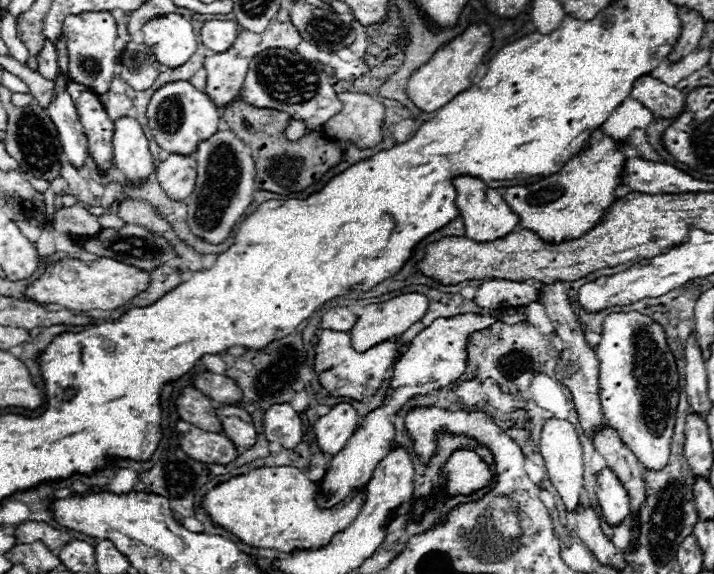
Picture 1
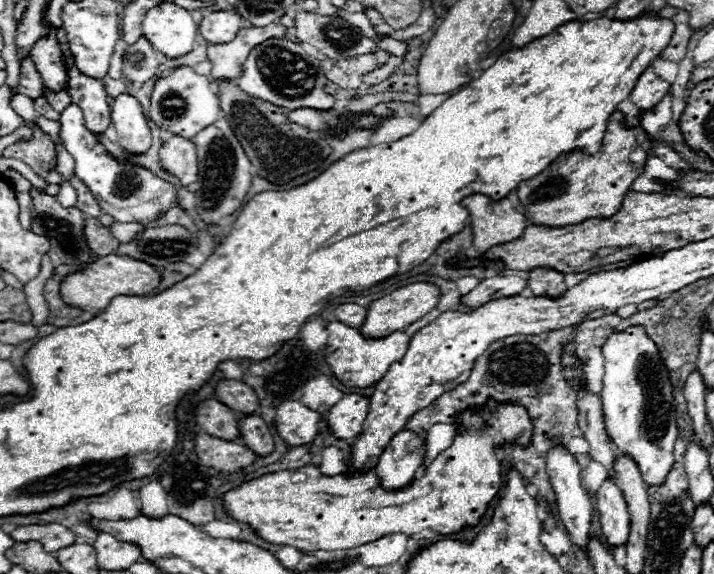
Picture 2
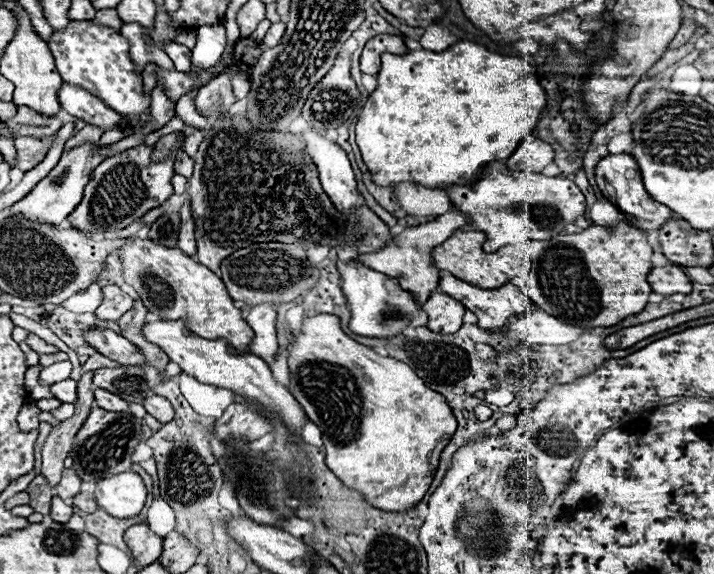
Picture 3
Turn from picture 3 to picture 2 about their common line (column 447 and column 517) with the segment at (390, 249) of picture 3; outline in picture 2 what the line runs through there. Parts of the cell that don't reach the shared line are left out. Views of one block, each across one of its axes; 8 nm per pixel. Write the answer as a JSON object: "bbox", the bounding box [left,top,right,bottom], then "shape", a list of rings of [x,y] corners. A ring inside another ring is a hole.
{"bbox":[462,194,526,254],"shape":[[[480,194],[464,198],[462,204],[470,212],[474,248],[478,254],[488,252],[492,246],[518,240],[526,228],[526,216],[514,212],[508,198],[494,202]]]}

